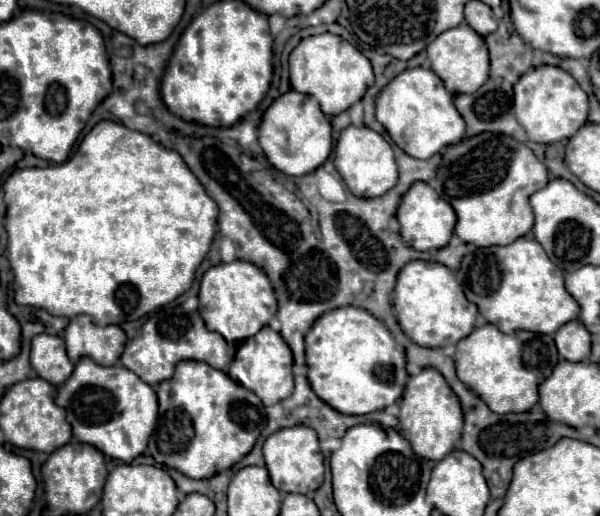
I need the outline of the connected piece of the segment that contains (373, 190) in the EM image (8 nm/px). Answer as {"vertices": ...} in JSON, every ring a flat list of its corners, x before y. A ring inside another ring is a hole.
{"vertices":[[347,126,341,130,335,146,335,168,355,196,383,196,389,188,393,188,393,184,397,184,397,166,391,146,367,126]]}

